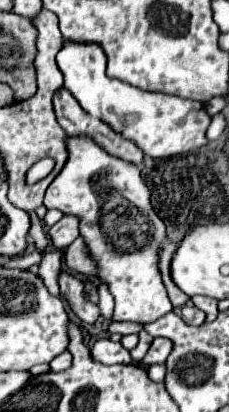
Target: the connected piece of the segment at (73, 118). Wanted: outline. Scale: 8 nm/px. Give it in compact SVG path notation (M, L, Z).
M59 88L55 92L53 108L57 114L57 122L67 132L67 136L89 136L113 156L141 166L143 152L137 148L137 144L119 136L119 132L109 128L109 124L105 124L103 120L87 114L65 88Z

